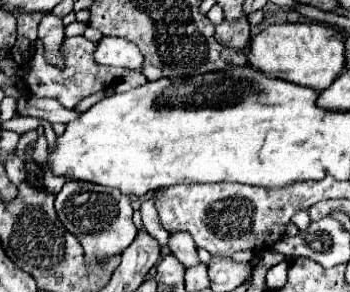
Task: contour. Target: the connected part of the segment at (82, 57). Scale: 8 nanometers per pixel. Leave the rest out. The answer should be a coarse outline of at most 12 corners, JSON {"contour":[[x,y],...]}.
{"contour":[[85,37],[61,43],[65,67],[51,67],[43,43],[25,65],[31,95],[65,109],[111,87],[127,69],[95,63]]}

